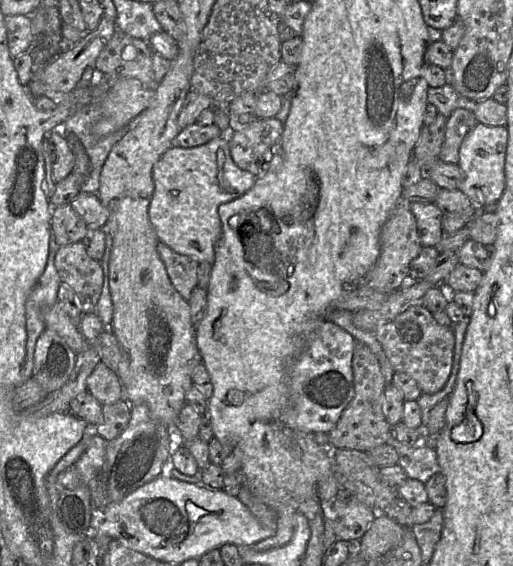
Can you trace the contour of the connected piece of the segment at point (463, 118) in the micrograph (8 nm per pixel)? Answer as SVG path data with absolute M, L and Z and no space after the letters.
M465 108L455 109L447 118L444 141L439 154L440 160L458 164L460 146L477 123L474 112Z

